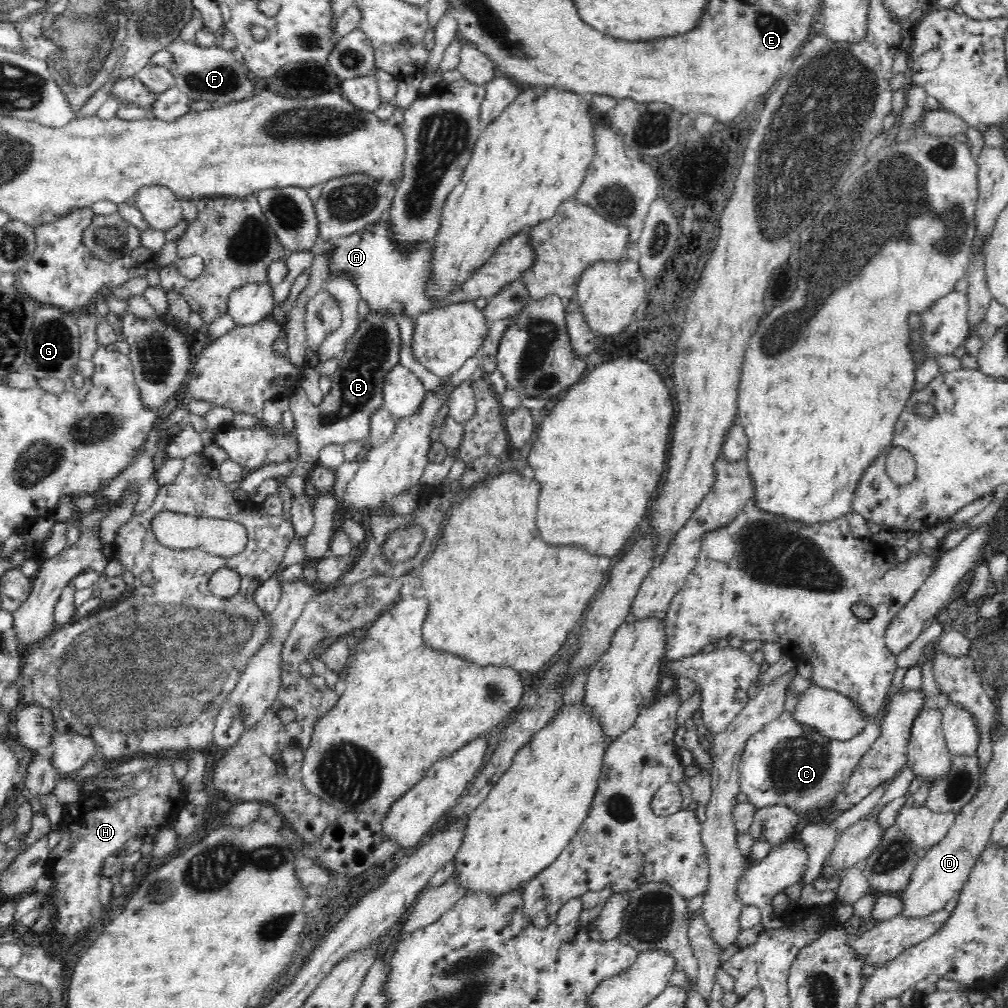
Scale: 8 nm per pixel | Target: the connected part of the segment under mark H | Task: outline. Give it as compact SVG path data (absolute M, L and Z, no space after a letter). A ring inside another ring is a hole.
M156 753L160 755L158 758L158 762L156 762L156 766L150 770L150 779L148 785L142 790L136 790L132 792L130 796L120 796L120 798L116 798L116 800L108 800L108 798L104 798L104 796L97 796L92 794L83 794L80 791L79 797L72 802L66 803L62 805L62 818L60 818L60 824L58 824L58 832L60 832L60 840L58 840L58 844L54 846L54 848L48 848L48 858L46 864L46 874L52 876L52 886L50 888L50 892L48 892L48 904L53 904L50 906L54 910L56 910L56 914L54 914L52 923L52 928L54 928L54 934L58 934L58 936L64 936L64 938L70 938L70 936L76 936L78 932L84 931L86 926L89 926L91 920L97 918L101 915L100 910L102 910L102 905L100 905L100 898L98 894L99 891L99 881L102 877L102 866L104 866L104 860L109 856L118 856L118 852L124 848L124 844L129 840L136 840L136 838L140 839L142 836L142 830L148 830L148 828L154 828L154 830L162 830L163 828L173 828L174 818L176 818L176 814L184 808L186 805L186 792L188 791L184 785L182 785L180 781L180 777L176 775L176 771L174 771L174 766L172 765L172 758L165 758L164 754Z

